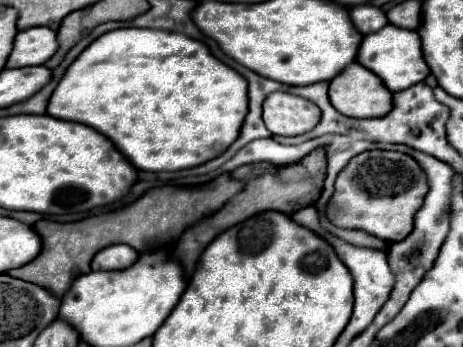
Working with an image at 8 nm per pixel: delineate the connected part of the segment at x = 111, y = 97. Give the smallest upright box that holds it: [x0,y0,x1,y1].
[47,29,247,171]

